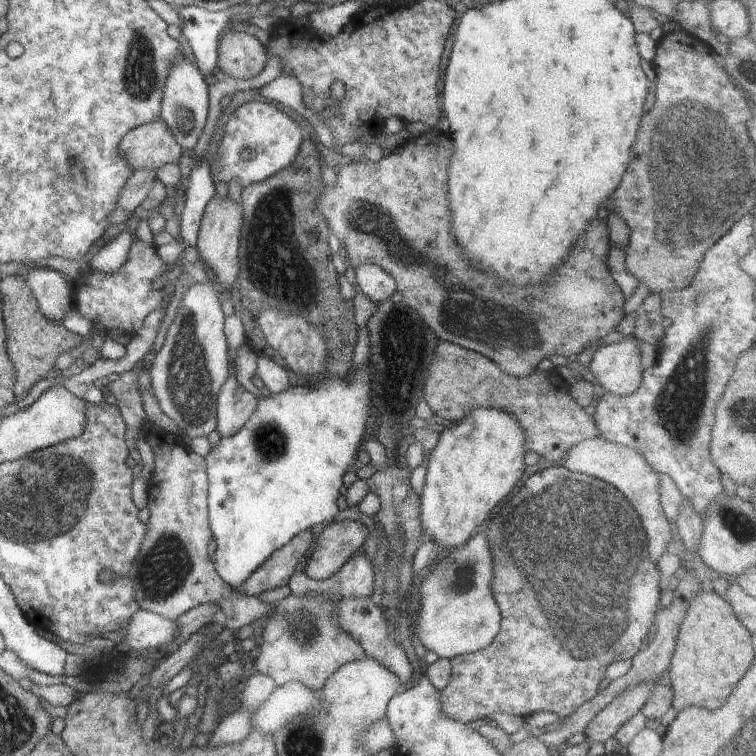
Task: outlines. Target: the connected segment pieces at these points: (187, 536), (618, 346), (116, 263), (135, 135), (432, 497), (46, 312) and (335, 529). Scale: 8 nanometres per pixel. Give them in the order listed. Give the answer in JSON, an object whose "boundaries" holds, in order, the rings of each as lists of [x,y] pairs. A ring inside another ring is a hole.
{"boundaries":[[[[155,354],[143,359],[138,386],[147,420],[158,424],[171,433],[158,438],[146,436],[154,454],[154,469],[148,480],[147,508],[150,517],[138,554],[129,570],[133,593],[139,608],[152,611],[167,619],[177,619],[198,605],[216,603],[226,615],[226,627],[244,630],[258,625],[270,617],[274,610],[271,604],[257,597],[231,589],[218,576],[214,563],[208,555],[208,543],[212,538],[209,528],[207,468],[205,458],[189,448],[181,436],[181,430],[162,412],[150,384],[150,366]]],[[[631,336],[628,339],[625,338],[621,343],[604,344],[597,348],[589,364],[589,370],[596,378],[598,388],[604,394],[611,393],[617,397],[625,397],[633,395],[638,390],[642,372],[639,351],[637,350],[640,343],[642,343],[640,340]]],[[[129,225],[129,231],[122,231],[113,240],[105,244],[98,252],[96,252],[88,264],[94,271],[102,271],[103,273],[116,272],[129,255],[130,244],[132,244],[133,226]]],[[[161,118],[133,128],[124,135],[118,150],[131,171],[178,164],[183,151]]],[[[474,407],[456,423],[445,424],[441,429],[434,450],[426,459],[426,481],[420,496],[421,526],[423,537],[449,547],[461,547],[472,530],[488,518],[498,502],[508,496],[524,472],[526,437],[518,419],[504,409]]],[[[33,264],[25,276],[37,300],[41,315],[45,319],[62,324],[68,311],[74,308],[66,277],[40,264]]],[[[360,521],[328,523],[316,540],[311,559],[306,558],[306,576],[312,580],[331,577],[348,559],[364,550],[367,537],[368,529]]]]}

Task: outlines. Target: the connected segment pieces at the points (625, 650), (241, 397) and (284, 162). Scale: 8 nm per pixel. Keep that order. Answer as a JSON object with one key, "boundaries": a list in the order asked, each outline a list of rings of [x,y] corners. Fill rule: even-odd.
{"boundaries":[[[[552,466],[530,476],[524,482],[522,490],[510,498],[508,502],[504,502],[502,508],[490,520],[492,522],[489,522],[487,526],[487,539],[493,558],[491,589],[501,612],[500,632],[488,648],[474,652],[474,654],[456,655],[451,659],[452,676],[450,676],[450,682],[444,690],[438,691],[440,702],[443,703],[442,712],[448,718],[464,724],[477,719],[489,719],[492,714],[498,712],[530,716],[534,712],[548,710],[562,719],[570,717],[582,704],[596,696],[601,681],[607,677],[607,668],[610,664],[620,660],[633,661],[634,656],[645,646],[649,636],[648,631],[652,628],[652,624],[655,624],[655,616],[660,609],[660,592],[666,577],[649,557],[646,532],[642,528],[642,522],[640,522],[638,514],[634,512],[634,508],[628,504],[628,500],[622,496],[622,493],[607,482],[584,473],[573,473],[566,467]]],[[[235,376],[228,377],[228,380],[221,386],[217,398],[215,430],[218,430],[222,437],[234,436],[248,421],[258,401],[252,392],[246,391],[236,381]]],[[[259,101],[240,103],[225,122],[221,146],[209,167],[211,178],[226,184],[236,178],[242,189],[262,182],[288,167],[296,158],[303,141],[300,126],[274,104]]]]}

